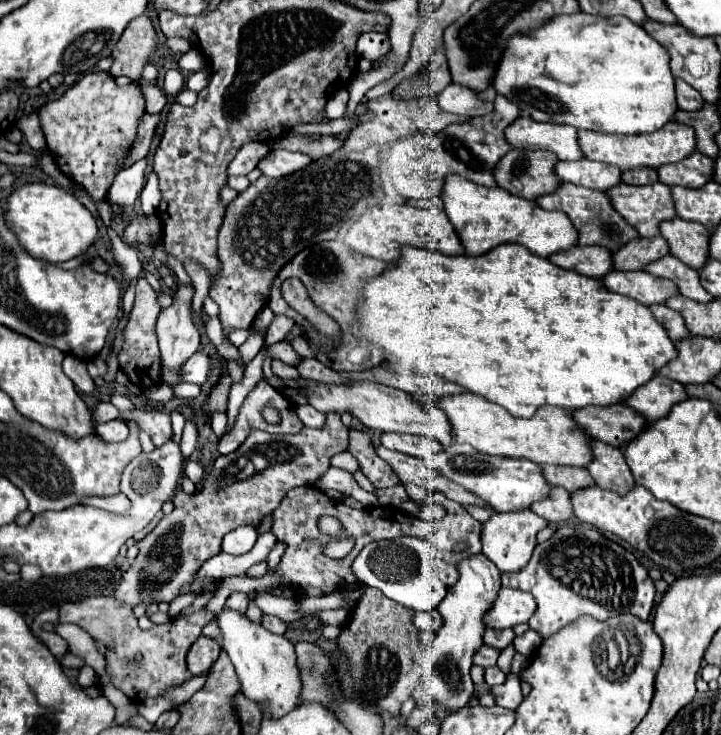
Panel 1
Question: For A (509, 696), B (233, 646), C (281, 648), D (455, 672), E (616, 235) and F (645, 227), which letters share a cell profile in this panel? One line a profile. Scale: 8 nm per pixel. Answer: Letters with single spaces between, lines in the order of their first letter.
A
B C
D
E
F

